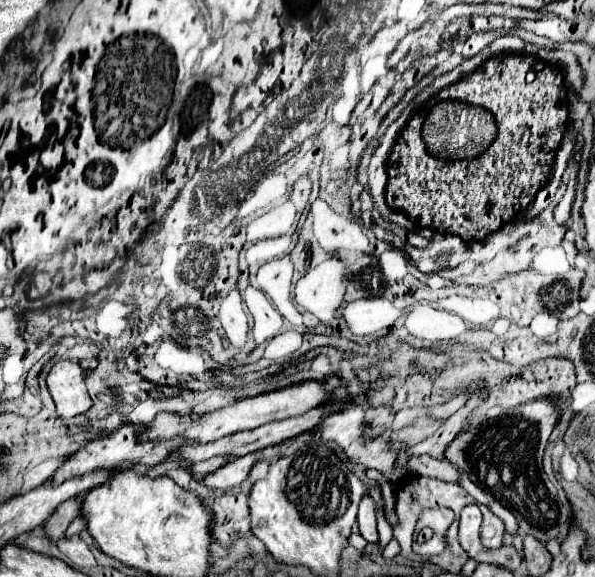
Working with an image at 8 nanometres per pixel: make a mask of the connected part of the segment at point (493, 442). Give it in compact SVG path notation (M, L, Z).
M537 399L519 407L513 407L507 411L505 417L499 421L483 421L477 427L463 429L457 433L457 437L447 445L445 449L445 459L455 463L459 469L467 471L469 479L479 485L481 489L489 489L489 493L517 517L519 521L519 531L525 535L533 535L541 543L547 543L549 539L557 537L563 529L563 525L571 517L571 507L563 499L561 489L547 479L547 473L543 471L543 453L549 441L549 435L557 423L557 405L551 399Z

